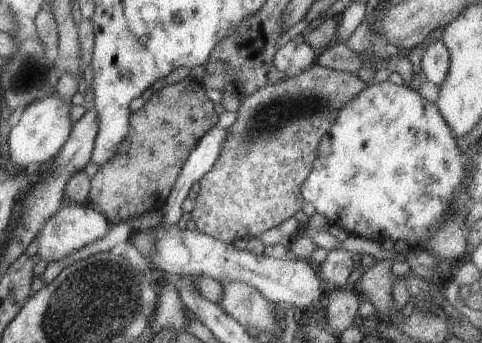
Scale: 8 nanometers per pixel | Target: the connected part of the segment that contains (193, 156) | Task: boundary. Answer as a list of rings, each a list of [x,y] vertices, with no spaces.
[[[212,127],[207,130],[197,145],[187,156],[179,176],[171,188],[162,207],[163,227],[177,225],[182,215],[182,203],[187,197],[191,185],[199,181],[215,164],[222,143],[226,140],[226,129]]]

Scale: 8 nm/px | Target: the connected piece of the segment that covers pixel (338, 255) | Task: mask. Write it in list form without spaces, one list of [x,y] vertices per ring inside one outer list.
[[[332,249],[326,255],[325,261],[320,264],[317,275],[331,289],[337,285],[344,285],[353,267],[352,254],[340,249]]]

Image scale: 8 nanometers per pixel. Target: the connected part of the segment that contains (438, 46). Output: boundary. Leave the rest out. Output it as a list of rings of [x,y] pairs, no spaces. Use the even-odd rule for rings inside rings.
[[[439,34],[434,35],[433,42],[422,55],[419,71],[424,79],[437,86],[445,79],[450,62],[447,48],[440,42],[438,36]]]

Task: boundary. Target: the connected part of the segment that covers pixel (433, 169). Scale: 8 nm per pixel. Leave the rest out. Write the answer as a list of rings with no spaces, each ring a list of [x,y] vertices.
[[[376,82],[364,87],[354,98],[351,98],[339,111],[336,112],[336,118],[331,127],[323,134],[319,140],[316,149],[316,158],[312,163],[311,171],[304,179],[300,187],[300,196],[304,203],[314,207],[316,213],[327,218],[330,225],[335,225],[344,229],[348,234],[367,238],[371,241],[383,243],[385,240],[405,240],[407,246],[421,248],[424,240],[434,233],[439,225],[442,225],[442,215],[448,209],[452,195],[462,186],[464,178],[464,162],[461,162],[463,154],[457,149],[455,138],[448,130],[447,124],[439,115],[433,102],[423,99],[415,89],[408,85],[402,84],[397,86],[391,82]]]

